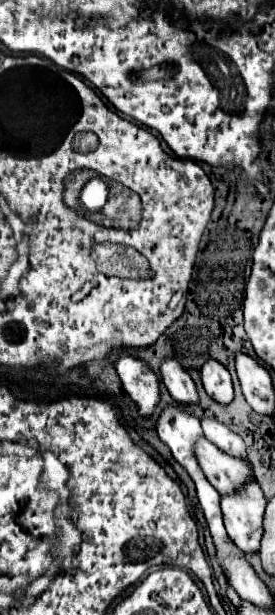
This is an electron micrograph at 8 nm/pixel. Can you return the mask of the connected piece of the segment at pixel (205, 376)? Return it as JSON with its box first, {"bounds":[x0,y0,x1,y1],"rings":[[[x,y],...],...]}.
{"bounds":[201,359,233,405],"rings":[[[211,359],[201,367],[201,381],[205,391],[219,401],[221,405],[227,405],[233,399],[233,385],[231,385],[231,375],[225,369],[223,363]]]}

